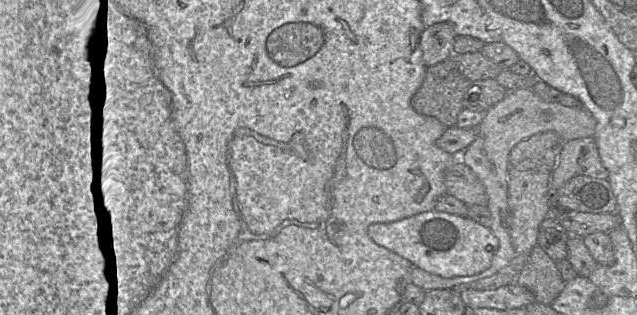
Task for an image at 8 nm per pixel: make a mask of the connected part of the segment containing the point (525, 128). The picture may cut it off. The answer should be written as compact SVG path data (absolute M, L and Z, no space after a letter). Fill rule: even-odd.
M518 89L508 92L505 98L484 113L481 124L476 128L473 143L459 155L459 160L467 165L479 178L486 189L486 206L492 216L490 229L499 240L499 247L493 256L491 265L484 271L470 276L442 277L418 267L412 271L412 283L424 290L458 289L463 284L471 283L492 276L508 266L515 257L515 249L509 233L508 171L509 155L514 146L536 134L552 131L564 141L558 162L551 173L552 194L569 179L578 174L578 159L582 149L594 142L596 120L585 108L566 107L560 103L549 103L539 98L532 89Z

